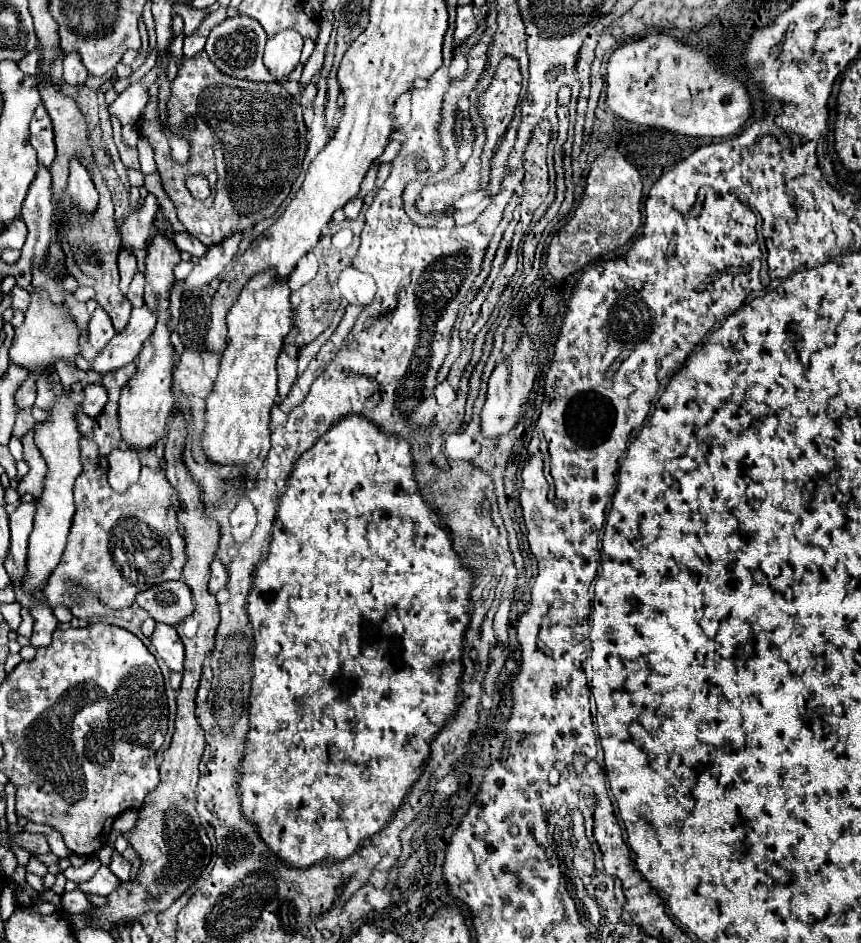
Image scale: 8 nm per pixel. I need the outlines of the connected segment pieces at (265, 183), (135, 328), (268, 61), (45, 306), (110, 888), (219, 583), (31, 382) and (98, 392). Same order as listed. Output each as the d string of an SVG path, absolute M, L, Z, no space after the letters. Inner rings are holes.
M205 51L181 59L167 99L165 125L173 135L183 137L189 143L191 155L185 165L175 165L171 159L169 141L159 123L159 101L149 95L139 117L139 131L155 151L157 169L169 199L175 203L179 221L205 245L219 243L235 231L245 235L251 233L259 221L277 211L301 173L307 149L307 127L299 101L279 83L253 83L223 75L215 63L207 59ZM187 117L195 121L195 129L189 129ZM287 123L297 123L297 129ZM193 173L203 173L209 179L209 199L199 201L189 195L185 177Z
M147 307L133 309L127 327L121 333L117 333L111 339L111 343L107 343L107 347L93 359L91 369L95 373L105 375L109 371L115 371L135 361L143 341L153 333L155 321L157 321L157 313L149 311Z
M281 31L275 37L271 37L265 45L265 67L271 71L275 77L285 77L289 75L301 57L303 49L303 37L295 31Z
M35 289L31 293L31 305L25 313L25 321L21 327L15 329L15 337L9 349L9 359L13 359L17 365L25 367L27 371L35 369L55 369L57 361L73 363L75 355L79 353L79 327L71 319L71 315L65 311L65 307L57 307L49 301L47 291Z
M101 865L99 871L87 881L87 883L79 883L77 887L85 893L95 893L95 895L101 895L101 897L107 897L109 893L113 893L117 887L119 887L119 879L109 871L109 867Z
M215 559L213 563L211 563L211 577L209 577L209 593L211 595L215 595L221 587L225 587L225 583L227 583L227 571L225 571L225 565L219 561L219 559Z
M29 373L27 379L23 381L23 385L17 389L15 399L17 399L17 407L19 409L33 407L33 403L35 403L35 381L37 381L37 375Z
M93 383L93 385L87 385L83 393L85 393L85 399L81 403L83 413L89 415L89 417L97 417L103 411L105 403L107 403L105 387L101 383Z

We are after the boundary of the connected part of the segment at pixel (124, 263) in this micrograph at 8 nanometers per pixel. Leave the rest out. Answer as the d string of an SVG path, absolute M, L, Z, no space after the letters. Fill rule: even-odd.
M121 251L119 253L119 273L121 273L121 291L127 293L127 287L133 279L133 275L137 273L137 261L135 255L131 251Z

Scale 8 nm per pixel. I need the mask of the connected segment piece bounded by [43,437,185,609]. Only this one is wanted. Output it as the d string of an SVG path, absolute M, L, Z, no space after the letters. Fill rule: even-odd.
M81 437L79 447L81 447L83 471L79 479L75 481L77 511L73 515L67 549L63 553L61 563L57 565L55 575L49 579L49 587L47 587L47 593L43 593L43 601L51 609L59 605L65 605L71 609L77 603L77 599L73 597L71 589L65 587L65 583L77 581L79 587L95 593L103 605L111 609L123 609L123 607L133 605L135 595L145 591L147 587L181 577L181 571L185 565L185 551L183 551L185 545L177 531L179 499L175 495L175 489L167 483L165 473L161 473L161 469L151 469L151 467L141 467L139 481L131 485L125 493L115 493L107 483L107 471L99 465L99 453L97 453L95 443L91 439Z

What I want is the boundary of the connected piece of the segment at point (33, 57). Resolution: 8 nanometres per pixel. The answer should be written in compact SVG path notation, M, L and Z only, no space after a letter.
M37 49L31 51L31 53L25 55L17 65L19 65L19 69L21 69L23 73L35 75L35 73L37 73L37 65L39 65L39 51L37 51Z

